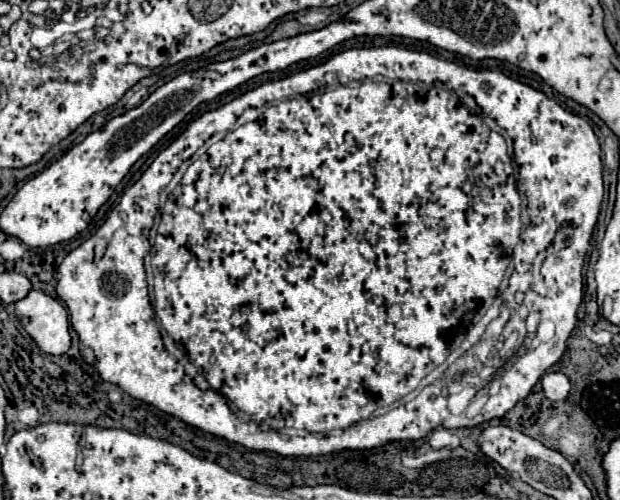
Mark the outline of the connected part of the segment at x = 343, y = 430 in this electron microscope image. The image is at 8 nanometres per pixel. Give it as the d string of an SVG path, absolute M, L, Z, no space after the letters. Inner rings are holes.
M390 45L390 46L389 46L389 47L387 47L387 46L383 46L383 47L378 47L378 48L376 48L376 47L372 47L372 48L352 48L352 49L348 49L348 50L345 50L345 51L343 51L343 52L341 52L341 53L338 53L338 55L334 55L334 57L332 57L332 59L329 59L329 60L328 60L328 61L326 61L326 63L324 63L324 64L321 64L321 65L317 65L317 66L316 66L316 67L312 67L312 68L310 68L310 69L308 69L308 71L301 71L301 72L298 72L298 73L295 73L295 74L293 74L293 75L292 75L292 76L288 76L288 77L285 77L285 78L283 78L283 79L279 79L279 80L275 80L275 81L272 81L272 82L267 82L267 83L265 83L265 84L263 84L263 85L261 85L261 86L259 86L259 87L257 87L257 88L255 88L255 89L253 89L253 90L250 90L250 91L248 91L248 92L246 92L246 93L245 93L245 94L243 94L243 95L242 95L242 96L240 96L240 97L238 97L238 98L236 98L236 99L234 99L234 100L233 100L233 101L231 101L231 102L230 102L230 103L228 103L228 104L226 104L226 105L224 105L224 106L222 106L222 107L220 107L220 108L218 108L218 109L216 109L216 110L214 110L214 111L209 111L209 112L206 112L206 113L204 113L204 114L203 114L203 115L202 115L202 116L201 116L201 117L200 117L200 118L198 118L198 119L197 119L197 120L196 120L196 121L193 121L193 122L192 122L192 123L191 123L191 124L190 124L190 125L189 125L189 126L188 126L188 127L187 127L187 128L186 128L186 130L185 130L185 131L184 131L184 132L183 132L183 133L182 133L182 134L181 134L181 135L180 135L180 136L178 136L178 137L177 137L177 138L176 138L176 141L174 141L174 143L172 143L172 145L168 145L168 147L166 147L166 149L164 149L164 151L162 151L162 153L160 153L160 155L158 155L158 157L156 157L156 159L154 159L154 161L152 161L152 165L150 165L150 167L148 167L148 169L146 169L146 171L144 171L144 173L142 173L142 177L140 177L140 179L138 179L138 181L136 181L136 183L134 183L134 185L132 185L132 187L130 187L130 189L126 189L126 191L124 191L124 195L122 195L122 199L120 199L120 203L118 203L118 205L116 205L116 207L114 207L114 209L112 209L112 213L110 213L110 217L108 217L108 219L106 219L106 221L104 221L104 225L100 225L100 229L98 229L98 231L96 231L96 233L94 233L94 235L92 235L92 237L90 237L90 239L86 239L86 241L84 241L84 243L82 243L82 245L80 245L80 247L76 247L76 249L74 249L74 251L70 251L70 253L68 253L68 255L66 255L66 257L64 257L64 261L62 261L62 263L60 263L60 267L58 267L58 269L56 269L56 279L58 279L58 285L56 285L56 295L58 295L58 297L60 297L60 299L62 299L62 301L64 301L64 303L66 303L66 307L68 307L68 313L70 313L70 323L72 323L72 327L74 327L74 331L76 331L76 333L78 333L78 337L80 337L80 339L82 339L82 343L80 343L80 353L82 353L82 357L84 357L84 361L86 361L86 363L90 363L90 365L94 365L94 367L96 367L96 371L98 371L98 375L100 375L100 377L102 377L102 379L104 379L104 381L108 381L108 383L114 383L114 385L118 385L118 387L120 387L120 389L122 389L122 391L126 391L126 393L128 393L128 395L130 395L130 397L134 397L134 399L138 399L138 401L144 401L144 403L148 403L148 405L154 405L154 407L158 407L158 409L160 409L160 411L164 411L164 413L170 413L170 415L174 415L174 417L178 417L178 419L182 419L182 421L184 421L184 423L188 423L188 425L192 425L192 427L198 427L198 429L202 429L202 431L206 431L206 433L212 433L212 435L216 435L216 437L222 437L222 439L228 439L228 441L232 441L232 443L240 443L240 445L244 445L244 447L247 447L247 448L248 448L248 449L256 449L256 451L270 451L270 452L274 452L274 453L276 453L276 454L278 454L278 455L284 455L284 457L316 457L316 455L326 455L326 453L334 453L334 451L340 451L340 449L354 449L354 451L362 451L362 449L374 449L374 447L384 447L384 445L386 445L386 443L396 443L396 441L418 441L418 439L424 439L424 437L426 437L426 435L428 435L428 433L430 433L430 431L434 431L434 429L436 429L436 427L446 427L446 429L458 429L458 427L474 427L474 425L480 425L480 423L484 423L484 421L490 421L490 419L496 419L496 417L502 417L502 415L504 415L504 413L506 413L506 411L510 411L510 409L512 409L512 407L514 407L514 405L516 405L516 403L518 403L518 401L520 401L520 399L524 399L524 397L526 397L526 395L528 395L528 393L530 393L530 391L532 391L532 387L534 387L534 385L536 385L536 383L538 383L538 379L540 379L540 377L542 377L542 375L544 375L544 371L546 371L546 369L548 369L548 367L550 367L550 365L554 365L554 363L556 363L556 361L558 361L558 359L560 359L560 357L562 357L562 353L564 353L564 349L566 349L566 341L568 341L568 337L570 337L570 333L572 333L572 329L574 329L574 325L576 325L576 313L578 313L578 308L579 308L579 307L580 307L580 304L581 304L581 303L582 303L582 267L584 267L584 257L586 257L586 251L588 251L588 245L590 245L590 237L592 237L592 234L593 234L593 231L594 231L594 227L596 227L596 223L597 223L597 219L598 219L598 215L599 215L599 212L600 212L600 207L601 207L601 203L602 203L602 200L603 200L603 197L604 197L604 183L603 183L603 164L602 164L602 159L600 159L600 153L602 153L602 151L600 151L600 143L598 143L598 139L596 139L596 135L594 135L594 131L592 131L592 127L590 127L590 125L588 125L588 123L586 123L586 121L584 121L584 119L580 119L580 116L579 116L579 115L576 115L576 114L575 114L575 115L574 115L574 114L573 114L573 113L571 113L571 112L568 112L568 111L564 111L564 109L562 109L562 107L560 107L560 105L558 105L558 103L554 103L554 101L552 101L552 99L548 99L548 97L546 97L546 95L544 95L544 93L542 93L542 91L538 91L538 89L532 89L532 87L530 87L530 85L524 85L524 83L521 83L521 82L520 82L520 81L516 81L516 80L514 80L514 79L511 79L511 78L510 78L510 77L508 77L508 76L506 76L506 75L505 75L505 74L504 74L504 73L502 73L502 72L500 72L500 71L498 71L498 70L495 70L495 69L478 69L478 68L474 68L474 67L471 67L471 66L466 66L466 65L462 65L462 64L458 64L458 63L455 63L455 62L451 62L451 61L442 61L442 59L436 59L436 57L435 57L435 56L433 56L433 55L431 55L431 54L429 54L429 53L426 53L426 52L422 52L422 51L415 51L415 50L413 50L413 51L412 51L412 50L409 50L409 49L406 49L406 48L401 48L401 47L397 47L397 46L393 46L393 45ZM456 91L464 91L464 93L468 93L468 95L465 95L465 96L464 96L464 97L463 97L463 98L462 98L462 99L458 99L458 97L456 97ZM246 107L264 107L264 111L262 111L262 115L260 115L260 117L258 117L258 119L254 119L254 121L248 121L248 123L244 123L244 125L240 125L240 127L236 127L236 129L232 129L232 125L234 125L234 123L236 123L236 121L238 121L238 117L240 117L240 115L242 115L242 113L244 113L244 109L246 109ZM482 113L483 113L483 114L484 114L484 115L485 115L485 116L487 116L487 117L492 117L492 119L494 119L494 121L496 121L496 123L498 123L498 125L500 125L500 127L502 127L502 129L503 129L503 130L505 130L505 129L506 129L506 130L505 130L505 131L510 131L510 136L509 136L509 137L510 137L510 138L511 138L511 137L512 137L512 138L511 138L511 140L512 140L512 139L514 139L514 158L513 158L513 156L512 156L512 157L511 157L511 156L510 156L510 155L508 155L508 153L506 153L506 149L508 149L508 147L506 147L506 141L504 141L504 137L502 137L502 135L500 135L500 133L494 133L494 131L492 131L492 129L490 129L490 127L488 127L488 125L486 125L486 121L484 121L484 115L483 115L483 114L482 114ZM514 159L516 159L516 163L518 163L518 167L520 167L520 179L518 179L518 185L520 185L520 191L522 191L522 193L524 193L524 195L526 195L526 199L528 199L528 211L530 211L530 227L528 227L528 229L526 229L526 233L522 233L522 237L520 237L520 227L522 227L522 221L520 221L520 205L522 205L522 199L520 199L520 193L518 193L518 187L516 187L516 177L514 177ZM410 185L412 185L412 189L416 189L416 193L414 193L414 191L412 191L412 195L420 195L420 205L410 205L410 201L408 201L408 195L406 195L406 187L410 187ZM158 187L166 187L166 188L165 188L165 189L164 189L164 190L162 190L162 191L161 191L161 192L160 192L160 203L161 203L161 204L165 204L165 202L166 202L166 205L164 205L164 213L162 213L162 219L160 219L160 220L155 220L155 222L154 222L154 213L156 213L156 211L158 211ZM152 223L154 223L154 226L153 226L153 228L154 228L154 231L156 231L156 230L157 230L157 227L158 227L158 233L156 233L156 237L154 237L154 243L152 243L152 251L150 251L150 243L148 243L148 231L150 231L150 227L152 227ZM564 227L566 227L566 233L564 233L564 239L562 239L562 243L560 243L560 245L554 245L554 237L556 237L556 235L560 235L560 233L562 233L562 229L564 229ZM432 269L436 269L436 273L434 273L434 277L432 277L432 275L430 275L430 277L416 277L416 273L432 273ZM502 277L504 277L504 279L503 279L503 282L504 282L504 284L505 284L505 285L506 285L506 284L507 284L507 283L508 283L508 287L504 287L504 288L502 288L502 289L501 289L501 290L500 290L500 291L499 291L499 293L498 293L498 289L500 289L500 283L502 283ZM536 279L540 279L540 285L544 285L544 289L542 289L542 291L536 291L536 287L534 287L534 283L536 283ZM482 289L484 289L484 291L490 291L490 293L486 293L486 295L490 295L490 301L492 301L492 303L493 303L493 304L492 304L492 303L490 303L490 305L491 305L491 306L490 306L490 305L482 305L482 303L478 303L478 291L482 291ZM516 291L522 291L522 293L526 293L526 299L524 299L524 305L526 305L526 307L528 307L528 309L530 309L530 311L538 311L538 313L540 313L540 317L542 317L542 319L550 319L550 321L554 321L554 323L556 323L556 335L554 335L554 337L552 337L552 339L550 339L550 341L548 341L548 343L540 343L540 345L538 345L538 347L536 347L536 349L530 349L530 351L526 351L526 355L522 355L522 357L520 357L520 359L518 359L518 361L508 361L508 363L507 363L507 364L506 364L506 365L505 365L505 366L504 366L504 368L503 368L503 369L502 369L502 370L501 370L501 371L500 371L500 372L499 372L499 373L497 373L497 374L496 374L496 375L495 375L495 377L494 377L494 378L493 378L493 380L492 380L492 381L491 381L491 382L490 382L490 383L489 383L489 384L488 384L488 385L487 385L487 386L486 386L486 387L485 387L485 388L484 388L484 389L485 389L485 390L484 390L484 391L485 391L485 395L486 395L486 397L487 397L487 401L486 401L486 403L482 403L482 404L483 404L483 405L482 405L482 407L481 407L481 411L480 411L480 413L478 413L478 415L476 415L476 417L472 417L472 419L468 419L468 417L466 417L466 415L463 415L463 414L460 414L460 415L452 415L452 413L450 413L450 411L448 411L448 407L446 407L446 397L444 397L444 395L447 395L447 394L448 394L448 387L449 387L449 383L450 383L450 382L451 382L451 381L452 381L452 379L451 379L451 377L450 377L450 379L447 379L447 380L446 380L446 381L445 381L445 384L446 384L446 386L445 386L445 389L444 389L444 388L443 388L443 393L420 393L420 395L418 395L418 397L416 397L416 394L412 394L412 392L413 392L413 391L414 391L414 389L416 389L416 387L418 387L418 386L419 386L419 384L422 384L422 383L420 383L420 381L422 381L422 379L424 379L424 378L425 378L425 381L428 381L428 380L438 380L438 379L441 379L441 378L442 378L442 376L443 376L443 374L444 374L444 372L445 372L445 371L446 371L446 370L447 370L447 369L448 369L448 367L449 367L449 365L450 365L450 364L452 364L452 363L453 363L453 362L454 362L454 361L456 361L456 360L457 360L457 359L458 359L458 358L459 358L459 357L461 357L461 356L462 356L462 355L463 355L463 354L464 354L464 353L465 353L465 352L466 352L466 351L468 351L468 350L469 350L469 349L470 349L470 348L471 348L471 347L472 347L472 346L473 346L473 345L475 345L475 344L476 344L476 343L477 343L477 342L478 342L478 341L479 341L479 340L480 340L480 338L481 338L481 336L482 336L482 335L483 335L483 333L484 333L484 331L485 331L485 329L486 329L486 327L487 327L487 325L488 325L488 324L489 324L489 323L490 323L490 322L491 322L491 321L492 321L492 320L493 320L493 319L495 319L495 318L497 318L497 317L498 317L498 315L499 315L499 312L500 312L500 307L501 307L501 304L502 304L502 301L501 301L501 295L502 295L502 299L504 299L504 303L512 303L512 297L514 297L514 293L516 293ZM378 307L380 307L380 309L388 309L388 319L386 319L386 323L384 323L384 319L380 319L380 317L376 317L376 315L378 315ZM160 331L161 331L161 333L162 333L162 332L165 332L165 333L166 333L166 334L167 334L167 335L168 335L168 336L169 336L169 337L170 337L170 338L171 338L171 339L172 339L172 340L173 340L173 341L174 341L174 342L176 342L176 344L177 344L177 345L178 345L178 346L179 346L179 347L182 347L182 349L184 349L184 353L185 353L185 358L186 358L186 360L187 360L187 364L188 364L188 365L193 365L193 366L194 366L194 367L196 367L196 369L198 369L198 373L200 373L200 375L202 375L202 377L204 377L204 379L206 379L206 383L208 383L208 385L210 385L210 387L212 387L212 389L208 389L208 391L202 391L202 389L198 389L198 387L196 387L196 381L195 381L195 380L194 380L194 378L193 378L193 381L192 381L192 377L190 377L190 375L186 375L186 373L184 373L184 369L182 369L182 365L180 365L180 363L178 363L178 361L176 361L176 359L174 359L174 357L172 357L172 355L170 355L170 353L168 353L168 351L164 351L164 345L162 345L162 337L160 337ZM406 395L408 395L408 403L406 403L406 405L404 405L404 407L402 407L402 405L400 405L400 407L396 407L396 409L392 409L392 411L389 411L389 410L388 410L388 411L386 411L386 410L385 410L385 409L384 409L384 408L383 408L383 407L390 407L390 405L392 405L392 403L396 403L396 401L400 401L400 399L402 399L402 397L406 397ZM241 412L242 412L242 413L245 413L245 414L246 414L246 415L248 415L248 416L249 416L249 417L250 417L250 418L251 418L251 420L250 420L250 421L245 421L245 420L244 420L244 419L243 419L243 416L242 416L242 414L241 414ZM254 422L256 422L256 423L257 423L257 424L259 424L259 425L260 425L260 424L261 424L261 423L263 423L263 424L266 424L266 425L270 425L270 427L272 427L272 429L274 429L274 430L275 430L275 432L277 432L277 433L272 433L272 431L268 431L268 430L262 430L262 429L260 429L260 427L258 427L258 425L256 425L256 423L254 423Z

